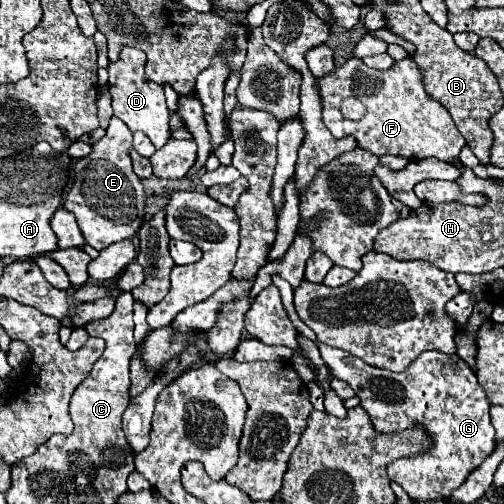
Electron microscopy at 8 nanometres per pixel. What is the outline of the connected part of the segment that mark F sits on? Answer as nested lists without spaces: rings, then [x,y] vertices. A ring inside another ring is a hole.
[[[410,57],[400,63],[394,63],[386,71],[370,69],[360,59],[348,59],[342,67],[318,79],[318,89],[324,105],[322,119],[330,133],[334,137],[352,135],[362,149],[374,155],[404,155],[410,161],[436,157],[440,161],[452,163],[466,145],[450,113],[438,101],[430,99],[424,91],[422,75]],[[342,93],[350,93],[364,101],[368,113],[358,123],[342,119]]]

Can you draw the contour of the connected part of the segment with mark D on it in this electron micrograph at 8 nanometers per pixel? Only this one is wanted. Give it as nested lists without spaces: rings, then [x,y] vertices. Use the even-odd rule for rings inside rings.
[[[134,47],[122,49],[118,61],[112,61],[108,65],[108,75],[110,75],[108,89],[112,95],[114,115],[118,119],[122,119],[130,127],[130,131],[146,133],[150,137],[150,141],[154,143],[154,147],[160,149],[170,139],[170,127],[168,127],[170,111],[166,107],[162,87],[146,77],[144,65],[146,65],[146,53],[134,49]]]

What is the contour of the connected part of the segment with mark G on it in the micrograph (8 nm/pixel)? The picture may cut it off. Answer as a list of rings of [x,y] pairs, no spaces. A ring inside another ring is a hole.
[[[318,343],[318,349],[336,377],[332,381],[334,393],[342,399],[358,395],[360,405],[370,415],[376,431],[400,431],[420,421],[434,437],[434,447],[430,451],[388,465],[390,479],[402,485],[414,501],[448,501],[452,491],[458,489],[462,481],[466,481],[466,477],[494,451],[496,439],[488,413],[490,403],[484,389],[478,385],[476,373],[458,355],[426,351],[414,359],[406,371],[392,373],[370,367],[358,357],[330,345]]]

